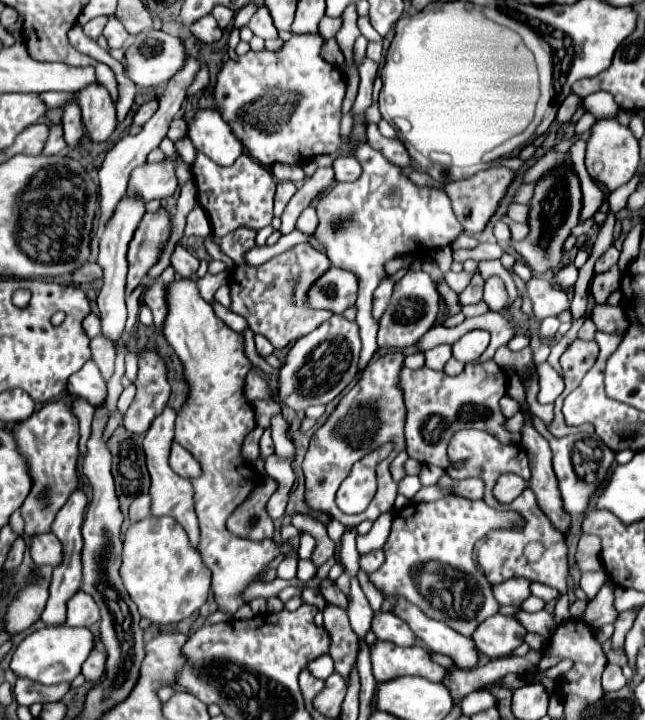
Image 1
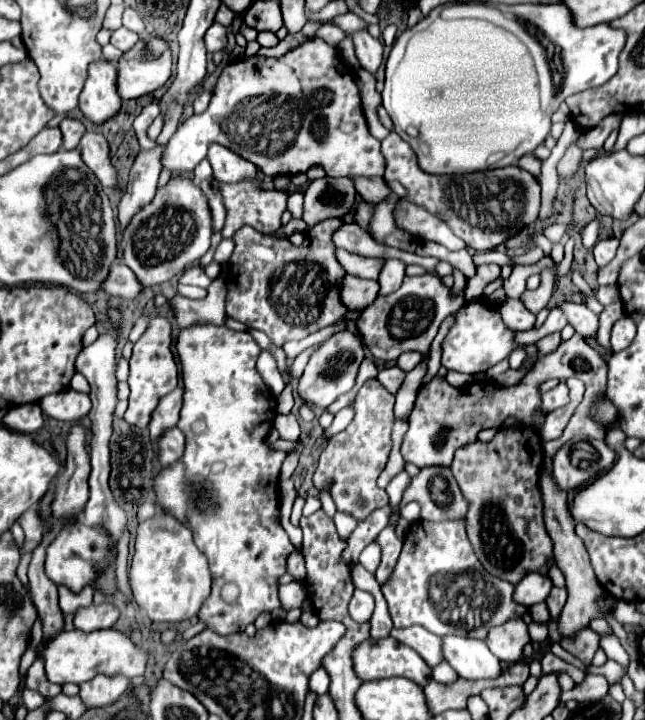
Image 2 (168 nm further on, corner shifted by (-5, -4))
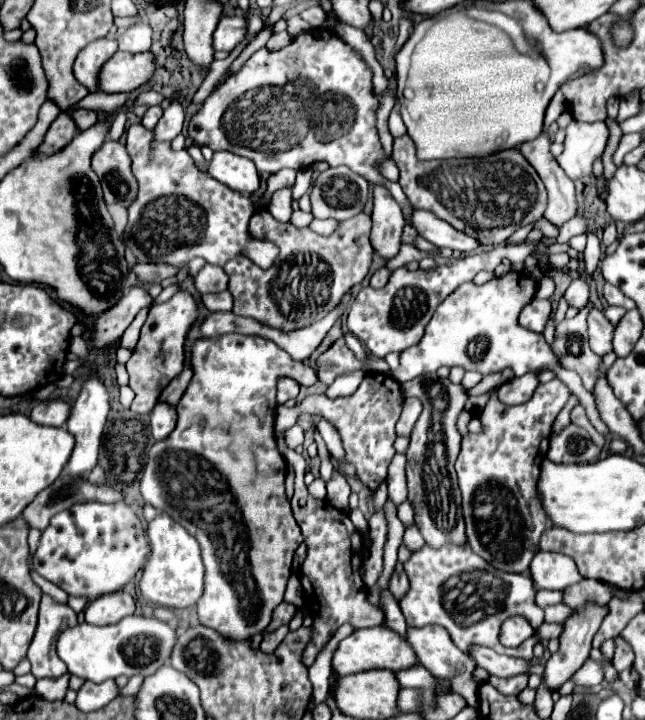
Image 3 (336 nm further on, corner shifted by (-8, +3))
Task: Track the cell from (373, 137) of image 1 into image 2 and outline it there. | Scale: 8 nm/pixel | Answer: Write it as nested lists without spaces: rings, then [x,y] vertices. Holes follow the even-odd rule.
[[[395,131],[381,141],[381,153],[385,157],[385,181],[399,181],[407,189],[409,201],[427,207],[435,215],[441,215],[453,227],[467,247],[475,251],[489,251],[503,243],[511,233],[531,225],[539,215],[541,187],[539,181],[525,169],[509,165],[503,169],[489,169],[473,175],[429,175],[419,169],[417,155]]]

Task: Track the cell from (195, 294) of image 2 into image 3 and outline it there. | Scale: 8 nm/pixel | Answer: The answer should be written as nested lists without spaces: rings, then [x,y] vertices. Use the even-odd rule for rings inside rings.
[[[228,290],[216,294],[204,294],[201,296],[204,306],[211,312],[231,311],[233,297]]]

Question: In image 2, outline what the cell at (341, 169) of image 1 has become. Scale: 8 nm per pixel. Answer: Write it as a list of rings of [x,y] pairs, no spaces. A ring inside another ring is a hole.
[[[357,177],[355,189],[369,203],[381,203],[383,199],[389,197],[391,191],[383,177]]]

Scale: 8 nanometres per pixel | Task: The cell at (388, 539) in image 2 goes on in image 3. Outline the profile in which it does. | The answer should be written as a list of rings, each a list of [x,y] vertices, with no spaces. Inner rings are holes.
[[[398,562],[398,564],[396,564],[396,570],[394,570],[392,578],[390,578],[390,592],[392,592],[392,596],[396,598],[396,602],[404,598],[404,594],[408,592],[408,588],[410,588],[410,584],[408,584],[408,576],[406,576],[402,564]]]

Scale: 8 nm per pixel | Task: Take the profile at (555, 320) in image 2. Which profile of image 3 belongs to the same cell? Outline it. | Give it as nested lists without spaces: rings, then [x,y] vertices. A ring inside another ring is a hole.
[[[578,276],[576,280],[572,280],[572,284],[568,286],[566,290],[566,300],[570,306],[576,306],[576,308],[582,308],[586,302],[588,302],[588,296],[590,296],[590,286],[586,282],[584,276]]]

